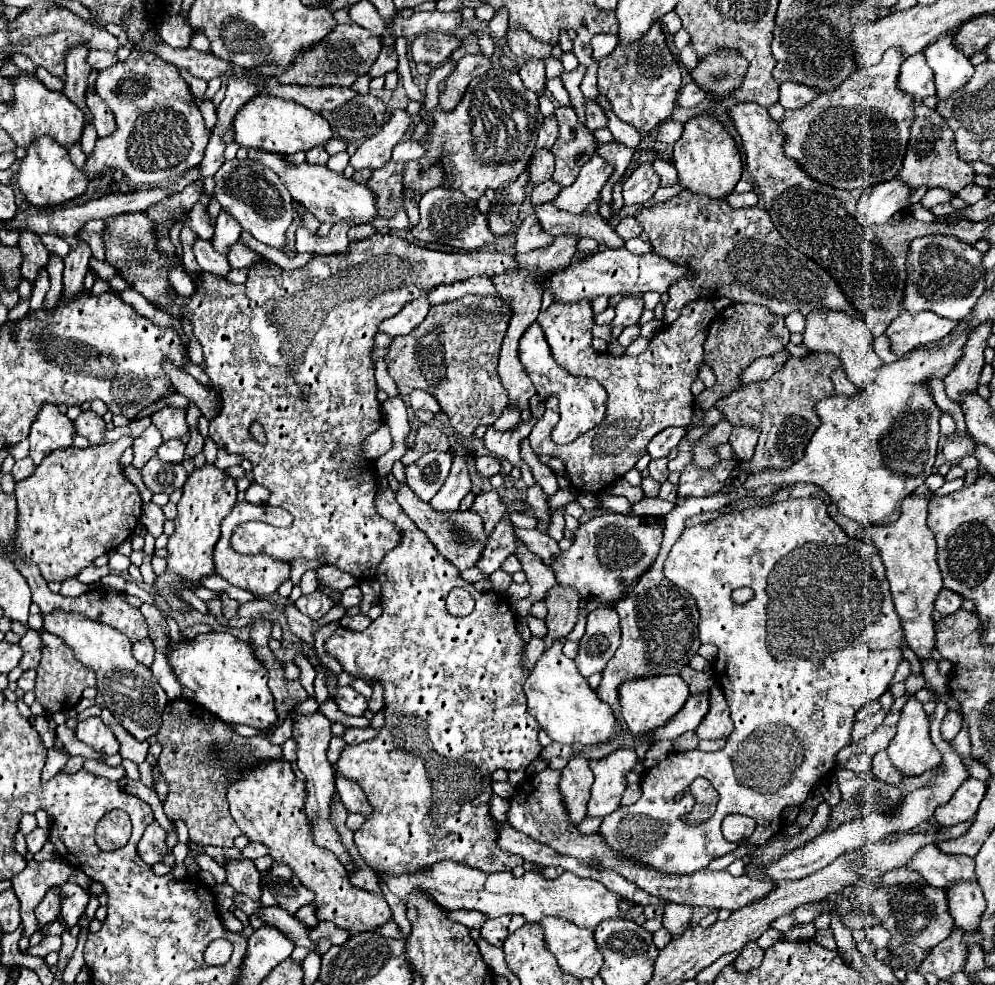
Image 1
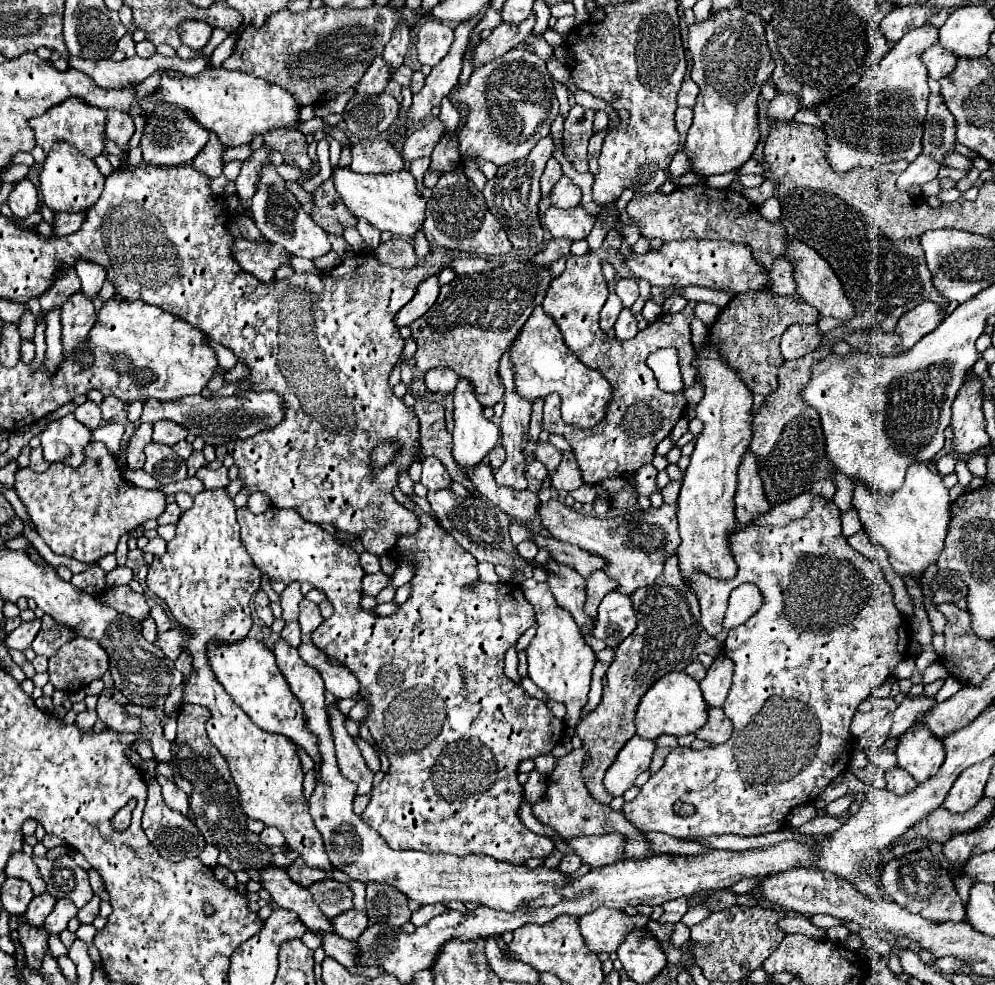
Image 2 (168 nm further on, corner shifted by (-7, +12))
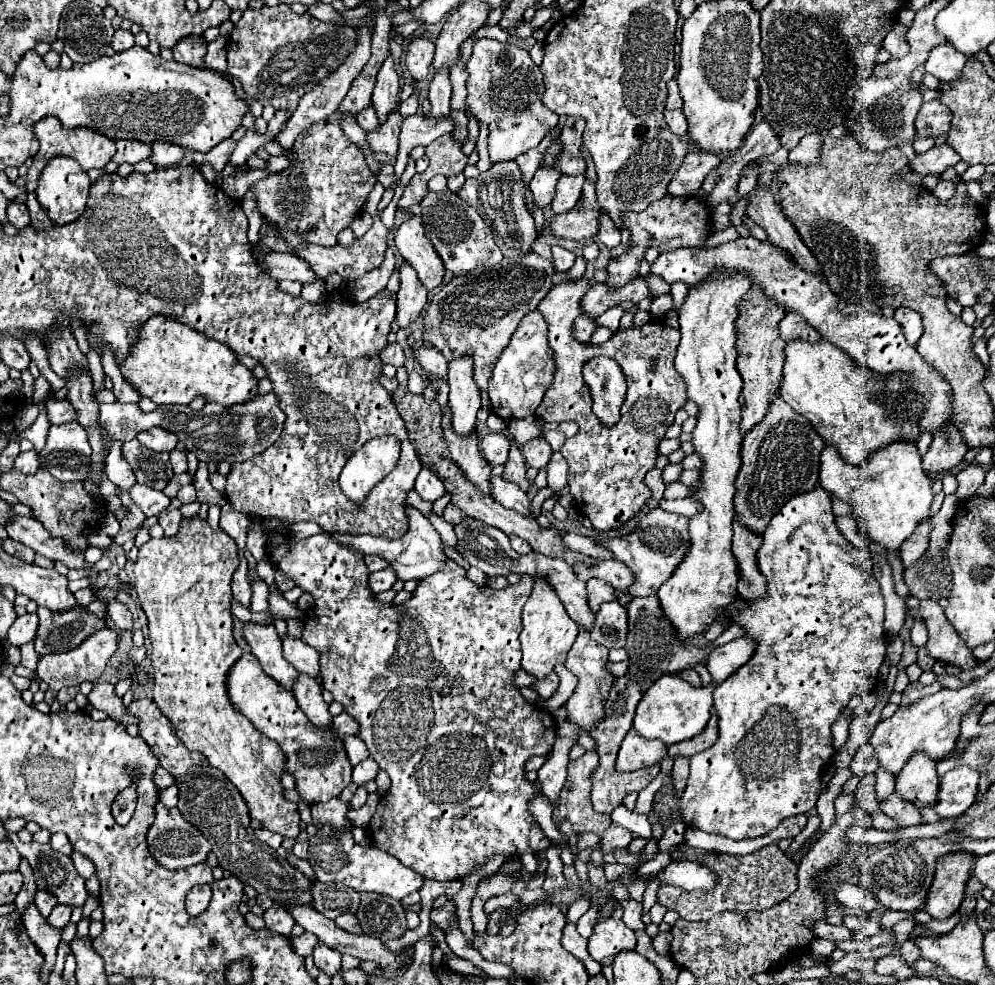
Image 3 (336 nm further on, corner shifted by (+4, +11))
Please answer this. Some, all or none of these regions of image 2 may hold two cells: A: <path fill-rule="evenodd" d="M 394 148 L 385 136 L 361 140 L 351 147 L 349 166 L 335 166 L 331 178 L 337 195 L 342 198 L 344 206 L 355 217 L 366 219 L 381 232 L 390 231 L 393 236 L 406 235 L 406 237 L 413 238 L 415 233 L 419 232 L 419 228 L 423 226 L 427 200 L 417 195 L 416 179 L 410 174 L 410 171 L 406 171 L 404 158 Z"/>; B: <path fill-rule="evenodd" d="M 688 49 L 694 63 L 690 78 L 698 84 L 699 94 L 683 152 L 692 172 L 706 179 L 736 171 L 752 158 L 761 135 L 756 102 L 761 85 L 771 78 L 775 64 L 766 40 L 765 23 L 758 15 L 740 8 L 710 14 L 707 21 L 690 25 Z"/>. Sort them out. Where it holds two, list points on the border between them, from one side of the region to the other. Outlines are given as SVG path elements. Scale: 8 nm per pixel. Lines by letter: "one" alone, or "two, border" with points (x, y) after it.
A: two, border (348, 166), (361, 173), (387, 173), (404, 169)
B: one

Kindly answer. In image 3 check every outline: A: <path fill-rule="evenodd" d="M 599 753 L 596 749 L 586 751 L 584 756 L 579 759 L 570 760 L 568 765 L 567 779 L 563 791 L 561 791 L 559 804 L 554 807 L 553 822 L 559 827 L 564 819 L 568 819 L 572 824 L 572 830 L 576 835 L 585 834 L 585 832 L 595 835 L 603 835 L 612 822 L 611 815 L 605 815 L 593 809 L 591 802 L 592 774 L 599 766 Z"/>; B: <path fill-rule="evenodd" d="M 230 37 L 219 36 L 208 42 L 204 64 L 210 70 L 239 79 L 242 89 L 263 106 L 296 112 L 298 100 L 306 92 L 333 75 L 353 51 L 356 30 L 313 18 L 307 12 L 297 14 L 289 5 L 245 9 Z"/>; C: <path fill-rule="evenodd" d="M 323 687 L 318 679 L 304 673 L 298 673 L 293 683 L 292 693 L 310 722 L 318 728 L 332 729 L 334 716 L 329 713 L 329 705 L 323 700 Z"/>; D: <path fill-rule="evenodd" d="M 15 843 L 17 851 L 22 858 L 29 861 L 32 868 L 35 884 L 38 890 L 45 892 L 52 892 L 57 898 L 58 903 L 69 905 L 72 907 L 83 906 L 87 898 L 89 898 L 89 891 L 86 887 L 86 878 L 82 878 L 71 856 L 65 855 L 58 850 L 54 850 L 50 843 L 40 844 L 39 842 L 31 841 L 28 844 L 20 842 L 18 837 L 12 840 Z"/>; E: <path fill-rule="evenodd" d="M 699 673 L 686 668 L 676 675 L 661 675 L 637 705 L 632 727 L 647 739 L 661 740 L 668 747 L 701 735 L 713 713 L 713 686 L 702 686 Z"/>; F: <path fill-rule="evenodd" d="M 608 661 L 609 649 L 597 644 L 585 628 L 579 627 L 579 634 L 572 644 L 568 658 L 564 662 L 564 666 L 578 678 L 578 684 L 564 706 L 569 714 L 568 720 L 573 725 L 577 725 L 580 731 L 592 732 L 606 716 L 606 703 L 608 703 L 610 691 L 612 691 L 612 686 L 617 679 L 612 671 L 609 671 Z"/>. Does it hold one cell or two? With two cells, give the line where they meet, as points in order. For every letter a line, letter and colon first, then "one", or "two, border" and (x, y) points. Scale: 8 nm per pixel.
A: one
B: two, border (228, 37), (226, 55), (225, 73)
C: one
D: one
E: two, border (677, 674), (693, 686), (701, 686)
F: one

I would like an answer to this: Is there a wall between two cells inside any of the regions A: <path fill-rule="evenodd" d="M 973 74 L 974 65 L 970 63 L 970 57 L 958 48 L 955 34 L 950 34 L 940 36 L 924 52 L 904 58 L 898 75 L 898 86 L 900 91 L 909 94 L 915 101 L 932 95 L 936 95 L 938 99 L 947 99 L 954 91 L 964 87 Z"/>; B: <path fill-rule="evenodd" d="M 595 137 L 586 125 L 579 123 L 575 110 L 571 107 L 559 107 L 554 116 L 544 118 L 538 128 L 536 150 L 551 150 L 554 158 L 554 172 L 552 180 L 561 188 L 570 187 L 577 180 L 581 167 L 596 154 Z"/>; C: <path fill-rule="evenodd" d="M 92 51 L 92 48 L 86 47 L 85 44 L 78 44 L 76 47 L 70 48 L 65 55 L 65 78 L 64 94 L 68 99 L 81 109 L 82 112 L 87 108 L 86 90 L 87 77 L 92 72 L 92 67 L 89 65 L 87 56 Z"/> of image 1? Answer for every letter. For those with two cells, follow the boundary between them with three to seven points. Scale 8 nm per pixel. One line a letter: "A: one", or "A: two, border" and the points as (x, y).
A: two, border (924, 52), (926, 62), (933, 73), (936, 94)
B: two, border (554, 115), (558, 132), (552, 147), (549, 149)
C: one

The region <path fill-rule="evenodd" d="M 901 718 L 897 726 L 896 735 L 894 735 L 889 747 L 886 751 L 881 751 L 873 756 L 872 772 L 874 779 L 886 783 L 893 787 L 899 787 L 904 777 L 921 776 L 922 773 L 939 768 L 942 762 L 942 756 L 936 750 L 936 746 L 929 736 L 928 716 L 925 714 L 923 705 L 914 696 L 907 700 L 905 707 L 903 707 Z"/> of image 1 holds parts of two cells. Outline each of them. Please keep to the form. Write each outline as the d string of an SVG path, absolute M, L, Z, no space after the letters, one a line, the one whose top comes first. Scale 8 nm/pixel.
M911 696L907 700L905 707L903 707L901 718L897 726L896 735L894 735L889 747L887 747L886 754L889 757L890 763L895 766L897 771L901 772L901 776L904 777L916 777L921 776L922 773L939 768L942 762L942 756L939 751L936 750L936 746L931 737L929 736L929 724L928 716L925 714L923 705L914 696Z
M881 751L873 756L871 774L874 776L874 779L896 788L901 785L904 778L904 776L901 776L901 772L897 771L895 766L890 763L886 751Z

